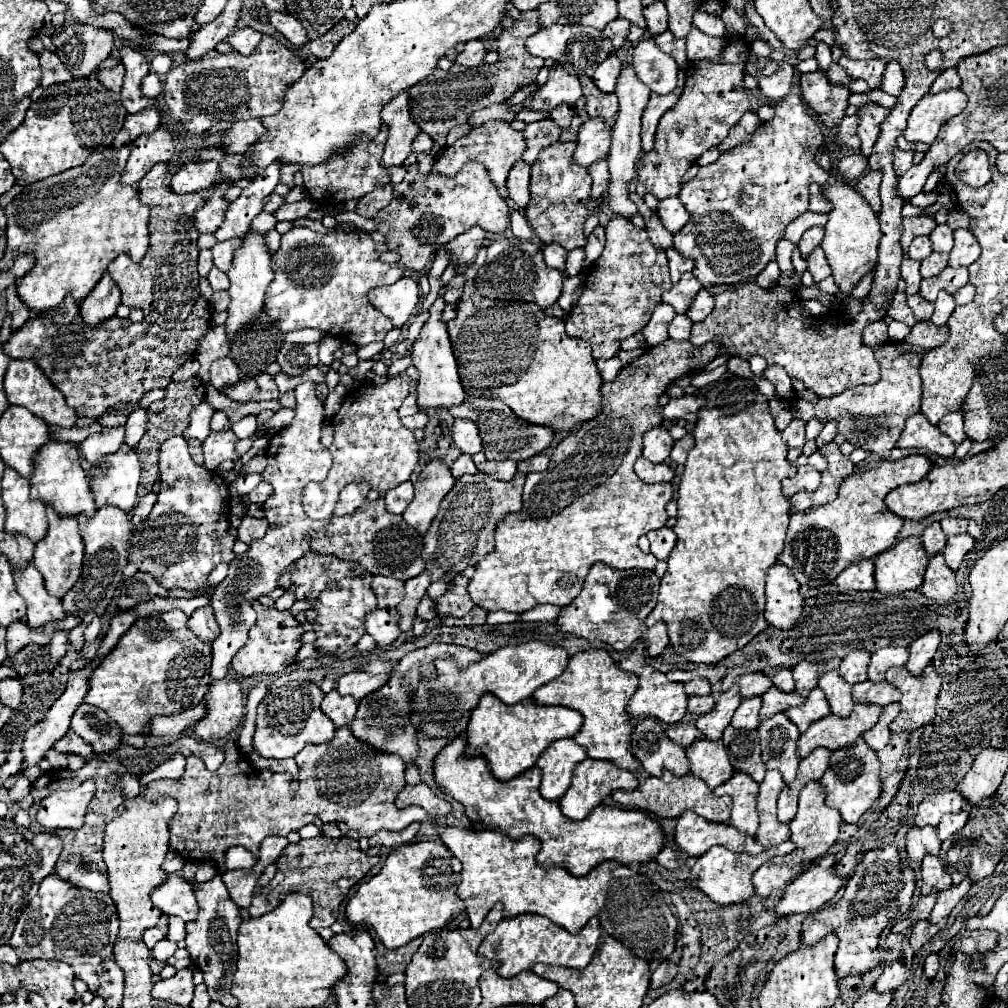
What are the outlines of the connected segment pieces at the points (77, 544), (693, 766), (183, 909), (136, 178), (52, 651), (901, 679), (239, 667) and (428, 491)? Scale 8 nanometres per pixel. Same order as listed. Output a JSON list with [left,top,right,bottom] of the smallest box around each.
[[32,506,84,598],[686,740,734,790],[152,874,198,922],[122,126,174,184],[12,630,70,684],[886,666,942,732],[230,600,304,676],[402,460,456,534]]

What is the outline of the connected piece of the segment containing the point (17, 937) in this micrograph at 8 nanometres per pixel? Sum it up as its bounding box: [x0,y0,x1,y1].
[10,874,118,992]

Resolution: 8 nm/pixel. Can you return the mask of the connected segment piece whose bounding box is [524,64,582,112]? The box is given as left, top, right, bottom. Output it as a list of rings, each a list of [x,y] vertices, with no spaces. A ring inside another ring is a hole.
[[[558,64],[558,66],[550,68],[548,82],[540,90],[536,90],[534,94],[530,94],[524,100],[524,108],[550,112],[552,108],[556,108],[562,102],[574,104],[580,96],[582,96],[582,88],[580,88],[578,78],[574,74],[570,74],[570,72],[566,72]]]

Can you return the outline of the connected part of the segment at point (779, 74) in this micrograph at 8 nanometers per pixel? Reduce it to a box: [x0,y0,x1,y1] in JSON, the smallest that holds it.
[745,55,792,102]

